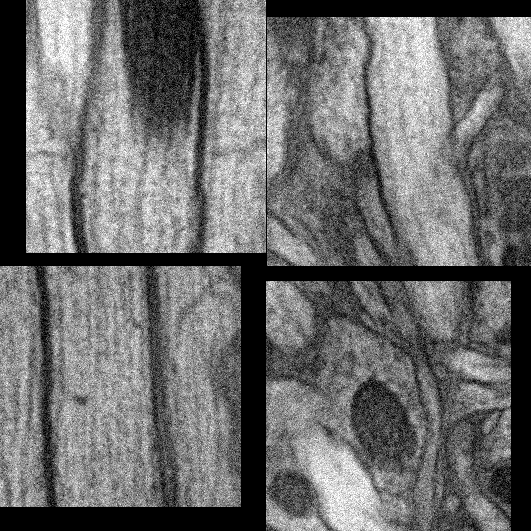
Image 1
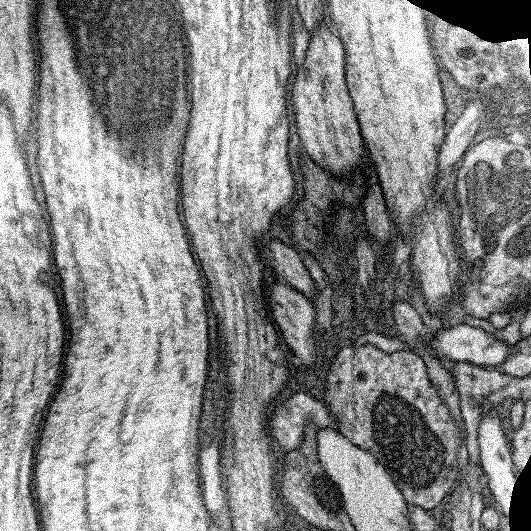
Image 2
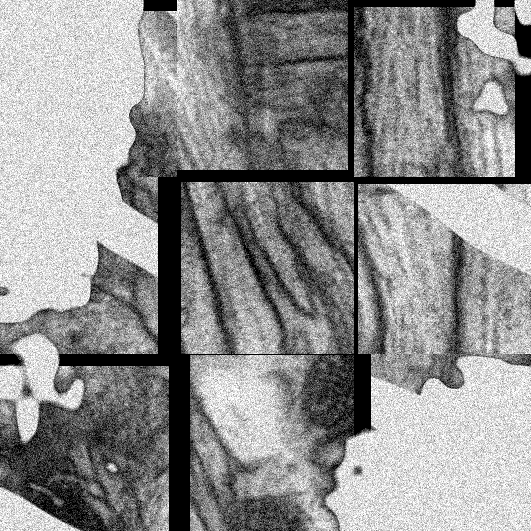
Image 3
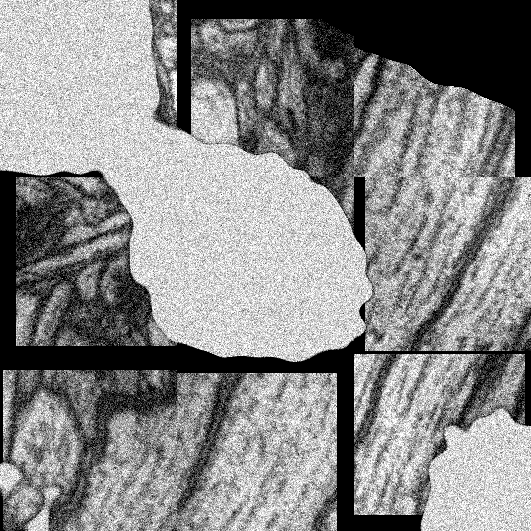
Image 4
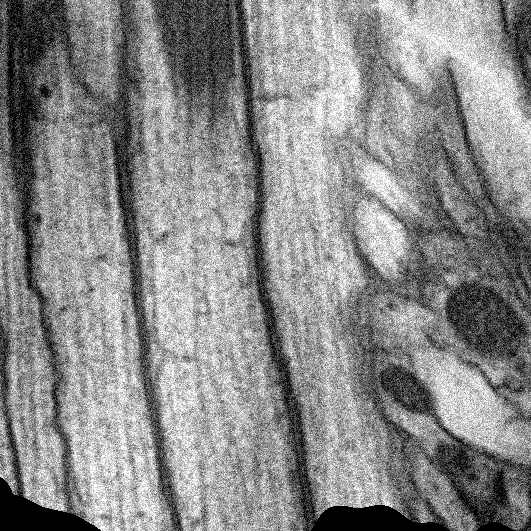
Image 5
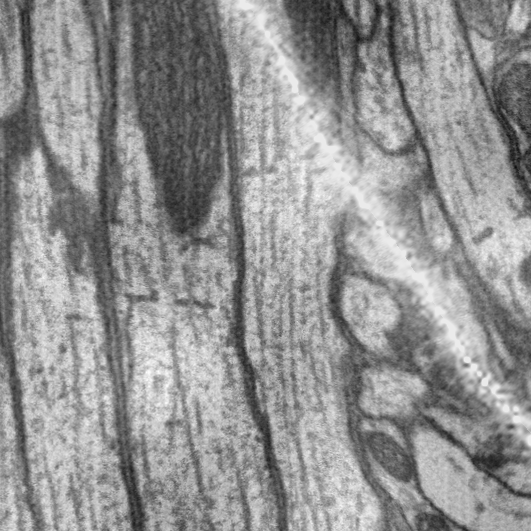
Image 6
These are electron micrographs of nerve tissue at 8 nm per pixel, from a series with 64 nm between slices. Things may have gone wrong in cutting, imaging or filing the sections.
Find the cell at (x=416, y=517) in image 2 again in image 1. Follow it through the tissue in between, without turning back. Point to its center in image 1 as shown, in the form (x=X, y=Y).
(x=402, y=512)

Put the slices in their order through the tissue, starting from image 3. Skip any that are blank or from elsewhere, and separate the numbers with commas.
3, 4, 2, 1, 5, 6

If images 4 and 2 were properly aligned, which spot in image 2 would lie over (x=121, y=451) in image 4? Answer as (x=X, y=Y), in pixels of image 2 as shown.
(x=266, y=160)

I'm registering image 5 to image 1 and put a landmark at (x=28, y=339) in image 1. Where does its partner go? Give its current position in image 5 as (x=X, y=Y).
(x=119, y=305)

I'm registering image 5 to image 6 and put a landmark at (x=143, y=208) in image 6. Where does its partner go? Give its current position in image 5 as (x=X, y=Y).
(x=166, y=135)

